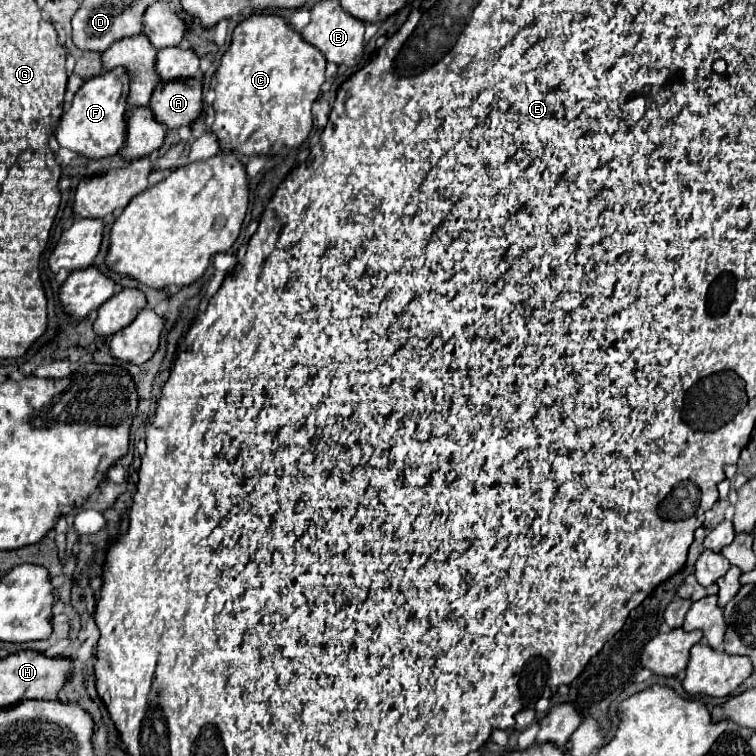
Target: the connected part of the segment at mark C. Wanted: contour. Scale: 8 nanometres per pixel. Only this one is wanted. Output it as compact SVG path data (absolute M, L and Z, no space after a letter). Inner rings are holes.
M251 14L235 30L227 52L223 54L215 72L215 122L211 132L217 136L221 150L237 150L243 156L277 154L281 146L295 148L311 132L313 114L311 108L321 94L325 82L327 60L315 46L301 38L301 32L293 30L289 22L279 14Z

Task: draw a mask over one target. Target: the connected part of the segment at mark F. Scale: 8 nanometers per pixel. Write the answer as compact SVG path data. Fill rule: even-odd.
M119 66L97 74L83 82L81 90L75 92L71 108L61 116L55 138L59 146L79 152L87 158L105 158L117 154L125 142L125 110L129 94L129 70Z

